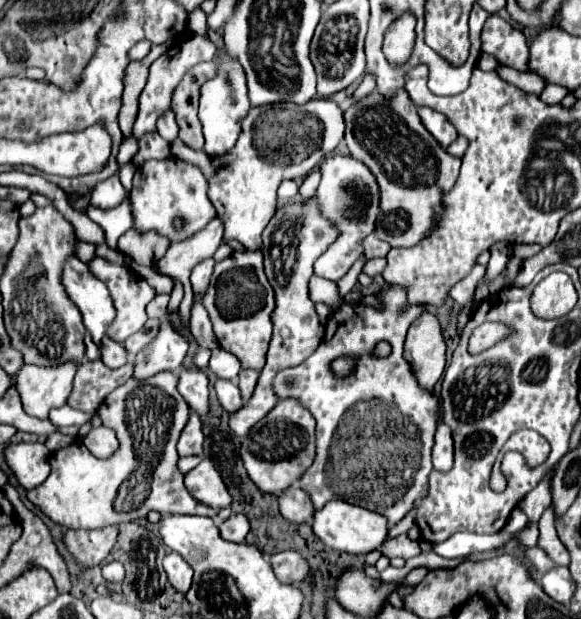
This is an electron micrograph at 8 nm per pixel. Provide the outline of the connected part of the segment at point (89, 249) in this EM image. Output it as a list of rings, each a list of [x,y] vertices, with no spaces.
[[[77,242],[75,244],[75,256],[81,262],[89,262],[89,258],[95,256],[95,246],[93,244],[87,244],[87,242]]]

